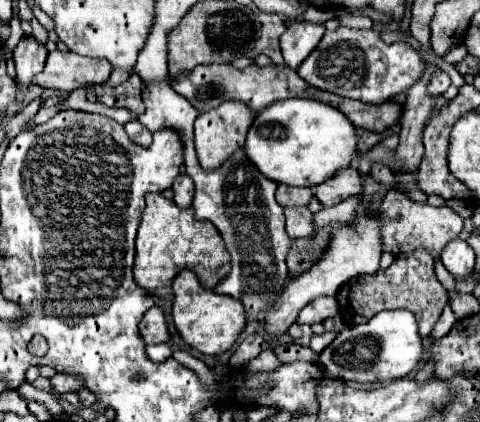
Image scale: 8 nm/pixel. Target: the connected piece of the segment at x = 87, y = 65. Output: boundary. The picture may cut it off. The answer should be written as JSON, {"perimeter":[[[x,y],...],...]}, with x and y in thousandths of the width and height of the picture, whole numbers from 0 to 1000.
{"perimeter":[[[106,121],[94,164],[69,187],[69,201],[90,211],[123,211],[148,220],[177,197],[219,197],[231,178],[231,154],[219,140],[190,140],[160,126]]]}

